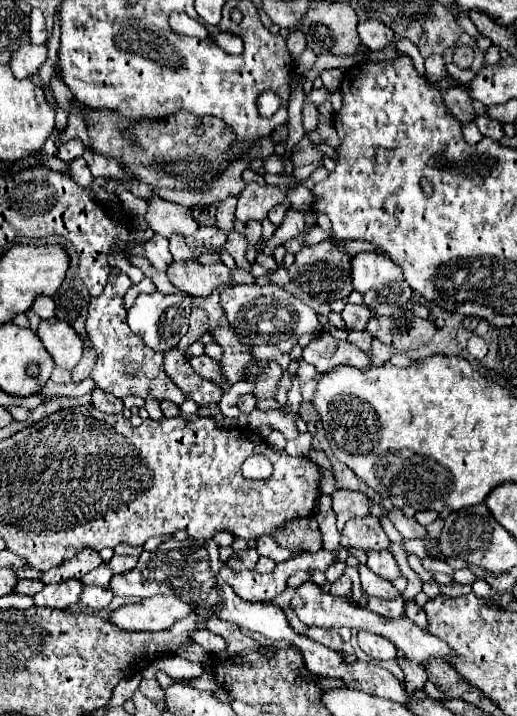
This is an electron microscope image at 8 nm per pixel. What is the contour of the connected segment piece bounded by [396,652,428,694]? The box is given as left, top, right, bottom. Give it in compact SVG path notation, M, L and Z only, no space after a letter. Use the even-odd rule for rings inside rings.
M398 652L396 662L398 662L398 666L400 666L404 672L403 684L404 688L406 688L406 692L412 694L414 690L422 690L428 680L424 667L411 660L406 660L402 652Z

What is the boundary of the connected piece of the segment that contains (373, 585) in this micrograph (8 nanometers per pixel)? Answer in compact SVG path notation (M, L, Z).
M358 564L358 572L360 572L362 590L364 590L368 596L380 596L380 598L400 596L400 592L398 592L388 580L382 580L382 578L376 576L372 570L368 570L364 564Z

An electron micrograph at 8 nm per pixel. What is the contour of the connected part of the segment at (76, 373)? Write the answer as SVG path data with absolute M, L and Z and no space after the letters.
M84 342L84 344L86 344L84 346L84 356L76 364L76 368L72 370L72 380L74 382L82 382L84 378L88 378L90 372L92 372L92 368L94 368L94 364L96 364L96 352L94 352L94 348L88 342Z

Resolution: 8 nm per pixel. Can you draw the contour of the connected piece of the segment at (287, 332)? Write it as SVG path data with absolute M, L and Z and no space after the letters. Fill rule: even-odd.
M276 284L226 286L220 292L220 306L224 308L226 318L228 318L230 326L234 328L234 332L240 336L240 342L244 342L248 346L278 344L286 336L292 336L292 334L302 336L302 334L310 334L310 332L318 334L322 328L318 322L318 314L310 306L306 306L304 302L300 302L298 298L294 298L290 292L286 292L284 288L280 288Z

